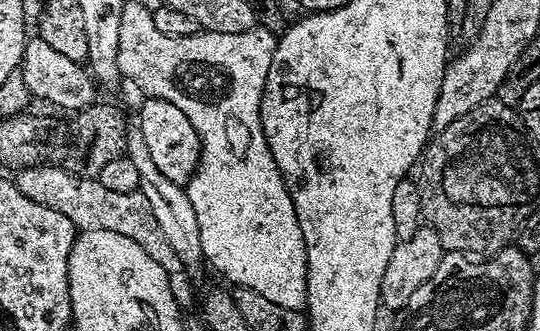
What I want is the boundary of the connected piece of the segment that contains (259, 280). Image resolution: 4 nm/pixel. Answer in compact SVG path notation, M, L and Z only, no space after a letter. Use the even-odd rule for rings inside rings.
M255 27L244 31L241 35L203 35L201 32L188 34L186 37L174 37L174 77L178 77L178 101L176 107L188 115L188 123L196 127L196 135L200 137L202 144L202 158L198 164L198 170L192 175L192 179L184 187L188 200L196 210L196 219L200 223L200 243L206 256L209 268L218 273L223 273L234 283L248 283L252 291L262 292L264 297L270 299L284 310L299 310L302 302L306 300L306 248L304 237L300 231L300 225L296 219L296 207L286 190L284 179L276 167L276 159L272 159L272 151L264 139L264 127L260 119L260 107L262 106L262 92L268 79L268 67L272 67L272 55L276 41L273 36L267 34L261 27Z

